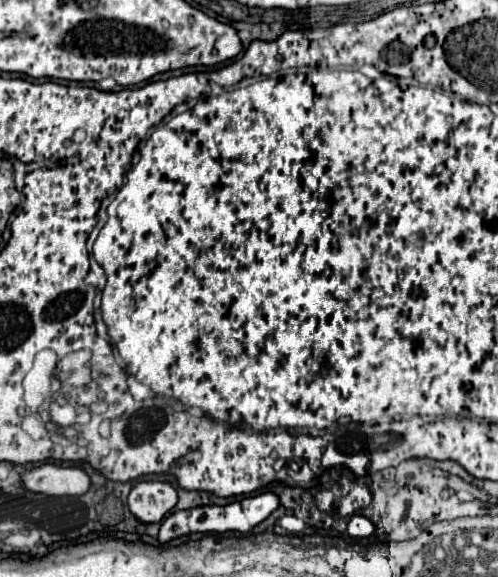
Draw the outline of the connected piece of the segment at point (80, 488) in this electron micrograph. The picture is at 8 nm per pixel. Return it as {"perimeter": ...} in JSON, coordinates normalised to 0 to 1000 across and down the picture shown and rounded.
{"perimeter":[[[92,802],[60,820],[44,823],[48,844],[88,858],[169,858],[185,844],[185,830],[165,809],[120,809],[112,802]]]}

